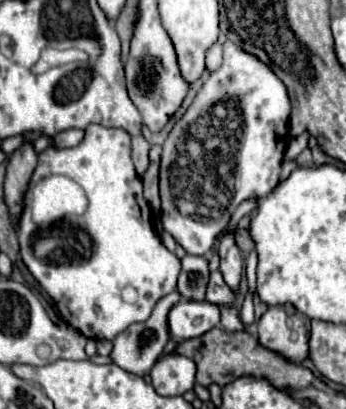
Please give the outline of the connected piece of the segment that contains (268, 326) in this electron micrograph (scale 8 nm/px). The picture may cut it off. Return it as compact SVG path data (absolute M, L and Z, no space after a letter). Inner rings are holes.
M273 305L259 319L259 343L301 363L309 355L309 317L293 305Z

